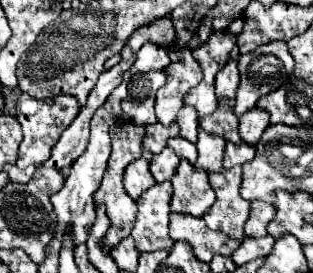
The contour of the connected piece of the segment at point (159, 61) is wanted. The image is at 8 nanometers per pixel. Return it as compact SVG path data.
M144 43L142 49L138 51L136 63L132 65L132 69L128 73L124 73L124 77L132 77L132 73L140 73L140 71L152 71L152 69L164 69L170 63L168 57L168 49L160 49L158 45L152 43Z

